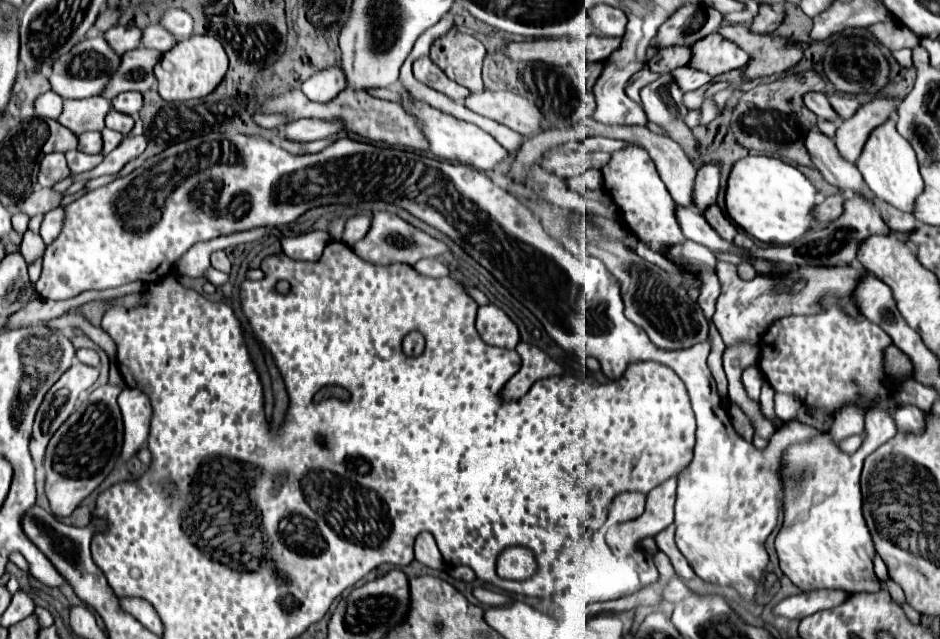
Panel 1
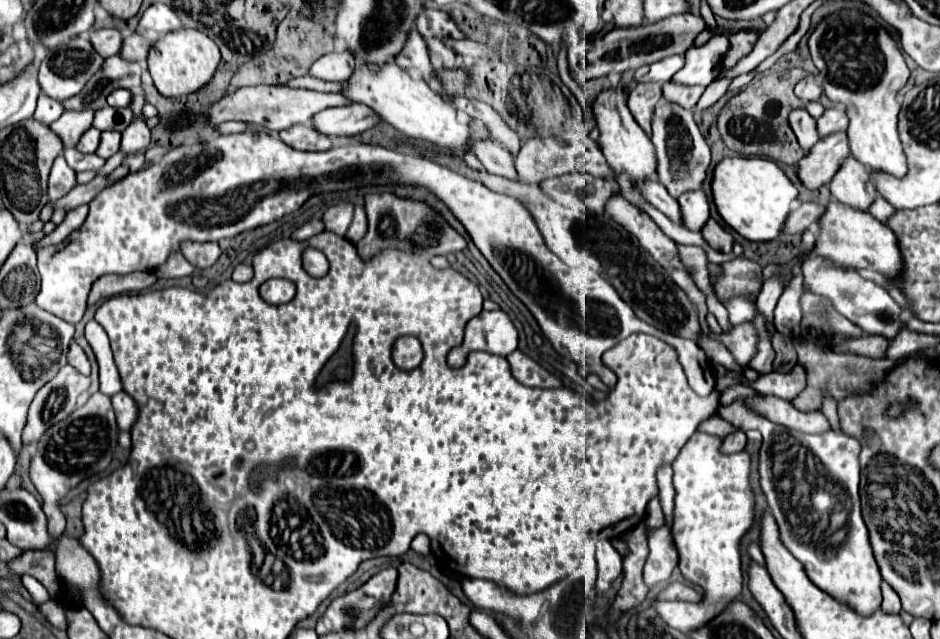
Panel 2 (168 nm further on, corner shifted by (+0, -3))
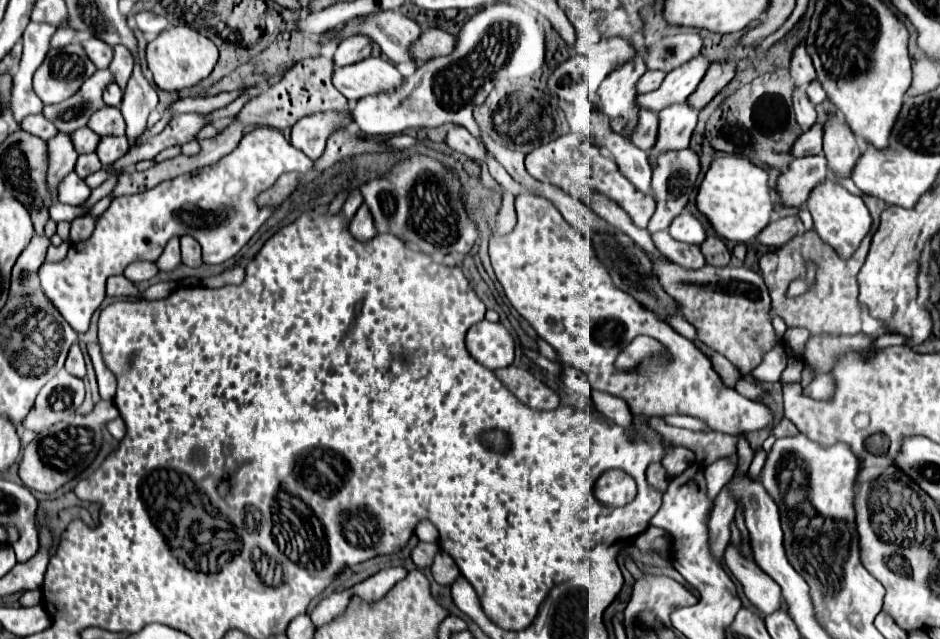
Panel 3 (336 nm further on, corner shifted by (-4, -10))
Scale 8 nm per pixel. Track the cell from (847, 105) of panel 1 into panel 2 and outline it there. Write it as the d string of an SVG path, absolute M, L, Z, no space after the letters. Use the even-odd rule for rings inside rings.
M832 106L824 112L822 118L818 118L818 134L820 138L834 134L834 132L842 132L848 128L848 114L844 106Z

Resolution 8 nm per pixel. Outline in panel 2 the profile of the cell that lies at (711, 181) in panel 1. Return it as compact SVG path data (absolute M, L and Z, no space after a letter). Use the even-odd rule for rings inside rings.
M704 190L684 192L678 198L678 204L682 210L682 222L688 230L700 230L710 218L710 202Z

